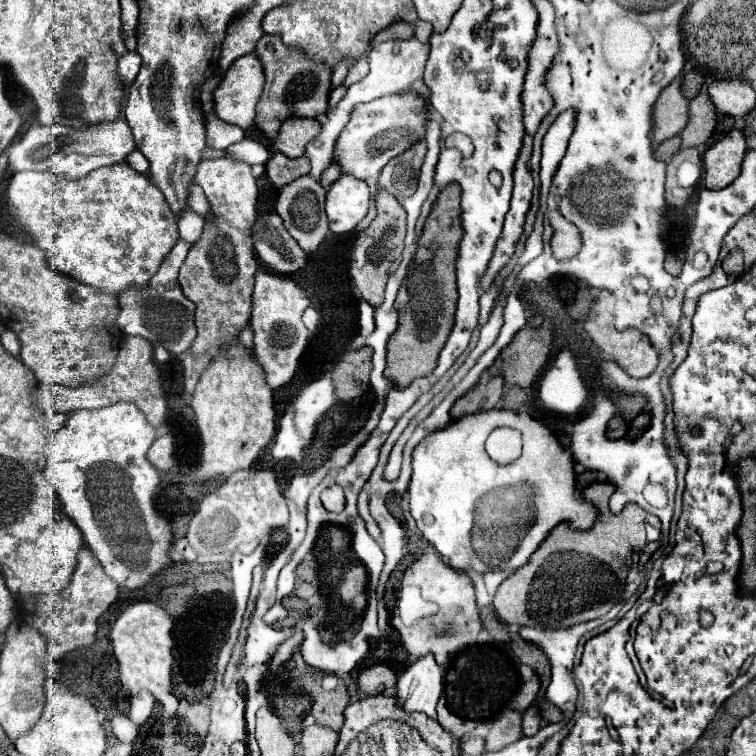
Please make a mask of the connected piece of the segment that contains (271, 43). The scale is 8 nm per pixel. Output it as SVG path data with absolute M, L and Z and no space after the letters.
M263 35L255 47L255 55L263 63L265 71L265 89L257 103L257 117L255 125L269 137L275 139L279 133L279 109L281 109L281 123L291 117L317 117L327 111L327 99L329 99L329 83L331 83L331 71L321 67L321 63L307 61L305 55L301 55L297 49L287 47L281 43L277 35Z

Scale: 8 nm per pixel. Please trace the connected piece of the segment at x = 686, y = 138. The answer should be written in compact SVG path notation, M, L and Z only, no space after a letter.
M699 93L689 101L689 123L681 133L683 147L703 145L715 129L715 107L711 107L711 99L707 93Z

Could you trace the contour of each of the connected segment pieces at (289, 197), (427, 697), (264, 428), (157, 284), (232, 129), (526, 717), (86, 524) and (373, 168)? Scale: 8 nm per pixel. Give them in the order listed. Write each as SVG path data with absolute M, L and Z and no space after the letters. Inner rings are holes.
M311 175L307 177L299 177L295 181L291 181L289 185L285 185L279 193L277 199L277 213L281 215L289 235L299 243L299 247L307 253L315 253L317 247L321 245L321 241L327 237L329 233L329 223L327 223L327 215L325 215L325 189L319 185L317 179L313 179Z
M425 655L417 659L411 667L407 667L395 685L397 705L407 713L421 711L431 719L437 719L435 705L443 693L443 675L433 655Z
M241 345L223 349L203 371L191 399L191 409L203 447L201 463L195 471L197 481L229 477L239 469L249 469L275 435L273 393L263 379L263 369Z
M179 239L177 245L163 259L159 271L153 275L153 279L145 287L133 285L119 295L119 305L121 305L121 313L117 317L119 329L125 335L141 335L149 339L149 343L161 345L173 355L185 353L197 335L195 323L193 323L195 305L189 299L185 299L185 295L181 293L181 285L177 281L179 267L185 261L187 251L189 251L189 243Z
M213 115L213 121L211 119L205 121L205 137L207 137L207 147L211 147L211 149L227 149L229 145L243 139L245 131L235 127L235 125L227 125L227 123L223 123L221 119L217 119Z
M531 705L525 713L523 713L523 735L531 737L539 731L541 725L541 717L539 717L539 709L535 705Z
M115 403L101 409L81 409L69 413L65 425L45 445L45 477L63 503L65 515L79 527L89 549L99 559L107 575L135 591L153 579L169 563L169 547L173 541L171 523L155 511L155 493L159 487L159 471L151 467L145 453L157 437L157 429L147 423L145 415L133 403Z
M415 93L387 95L373 99L369 103L359 103L355 105L349 123L345 125L335 143L333 163L341 167L341 175L361 179L373 189L379 171L387 165L387 161L393 159L395 155L401 155L403 151L407 151L407 147L411 147L411 143L425 137L425 121L427 121L425 103Z

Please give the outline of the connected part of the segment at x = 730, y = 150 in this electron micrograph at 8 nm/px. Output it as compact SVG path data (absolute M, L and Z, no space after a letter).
M739 129L729 131L721 141L709 147L703 155L705 187L707 189L727 187L739 175L745 151L747 151L745 135Z

